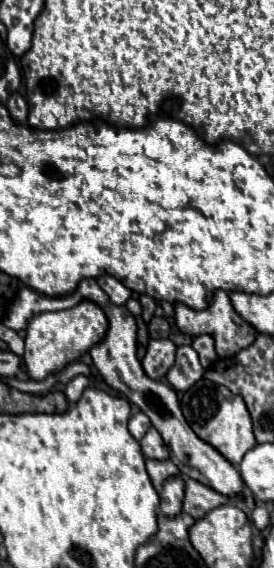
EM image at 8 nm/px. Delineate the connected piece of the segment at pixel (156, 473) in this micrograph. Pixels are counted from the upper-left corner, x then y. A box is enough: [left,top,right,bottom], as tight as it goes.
[147,459,181,491]

